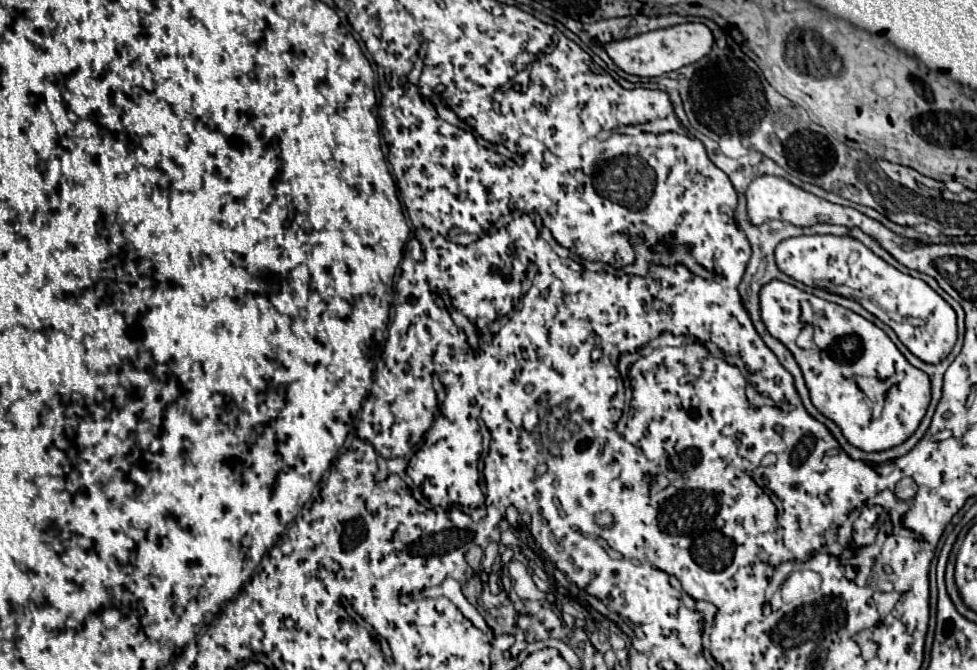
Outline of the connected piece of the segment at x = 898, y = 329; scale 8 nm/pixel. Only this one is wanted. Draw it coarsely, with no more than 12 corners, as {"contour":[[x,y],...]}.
{"contour":[[849,236],[774,252],[793,280],[857,300],[927,364],[953,308]]}

